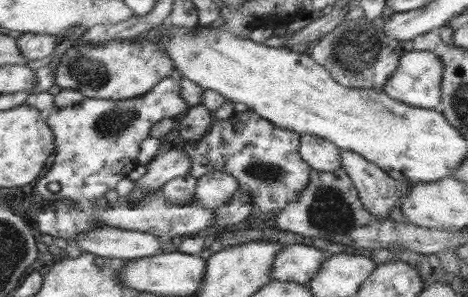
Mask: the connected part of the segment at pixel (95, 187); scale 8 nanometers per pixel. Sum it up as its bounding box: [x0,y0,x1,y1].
[35,77,191,202]

